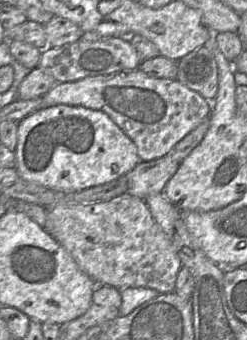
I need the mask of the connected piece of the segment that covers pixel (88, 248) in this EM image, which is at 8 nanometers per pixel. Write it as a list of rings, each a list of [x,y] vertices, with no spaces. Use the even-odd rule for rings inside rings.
[[[125,192],[93,204],[57,204],[47,209],[45,230],[68,252],[79,269],[98,285],[117,289],[146,287],[160,294],[173,292],[182,266],[171,241],[154,220],[144,199]]]

